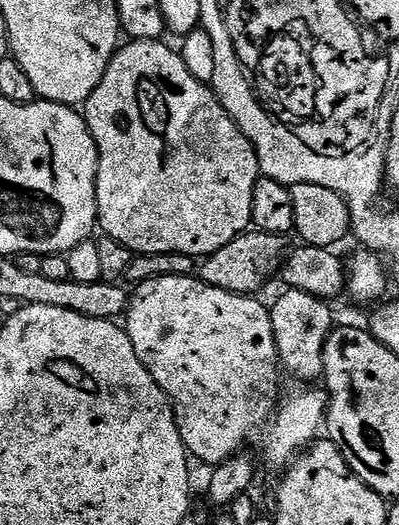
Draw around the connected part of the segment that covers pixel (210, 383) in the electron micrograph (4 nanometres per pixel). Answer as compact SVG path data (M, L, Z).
M185 274L180 276L164 276L163 278L149 278L146 282L137 283L128 298L128 305L124 315L124 329L132 340L132 348L136 348L136 356L140 360L140 364L144 364L144 368L152 376L152 380L156 380L156 384L166 393L171 406L174 407L176 428L180 432L180 440L186 446L187 455L193 456L195 459L198 457L200 461L207 462L207 467L210 468L219 466L224 460L234 457L235 454L245 447L242 445L257 430L262 430L262 458L272 469L279 469L278 471L281 471L283 468L289 467L290 463L319 437L320 431L324 426L328 398L321 389L302 388L299 394L288 395L278 406L278 385L281 384L282 378L284 379L284 371L278 360L276 340L272 336L272 320L270 319L267 303L257 302L258 300L257 297L248 294L224 292L224 288L210 286L203 282L201 277L187 276Z

